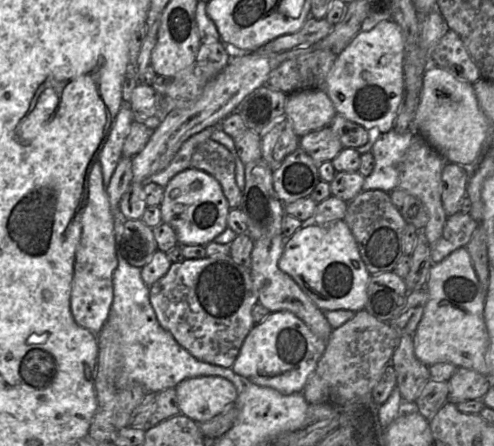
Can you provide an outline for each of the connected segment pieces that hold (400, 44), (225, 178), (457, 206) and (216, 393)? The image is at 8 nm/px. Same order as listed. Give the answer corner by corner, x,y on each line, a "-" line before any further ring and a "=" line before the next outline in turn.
391,20
359,31
337,55
325,81
325,90
338,115
355,122
368,131
377,128
386,133
394,126
404,100
404,35
401,26
=
209,138
200,144
191,157
191,167
207,172
221,185
232,208
239,208
242,191
235,179
235,157
221,143
=
447,162
441,177
442,203
449,216
462,209
462,201
467,193
469,174
465,166
=
220,376
189,378
175,388
180,412
197,423
219,415
237,399
234,384

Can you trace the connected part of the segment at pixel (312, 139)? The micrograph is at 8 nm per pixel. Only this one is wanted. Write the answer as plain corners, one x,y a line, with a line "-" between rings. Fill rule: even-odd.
329,126
300,137
299,147
317,163
331,161
343,149
338,137

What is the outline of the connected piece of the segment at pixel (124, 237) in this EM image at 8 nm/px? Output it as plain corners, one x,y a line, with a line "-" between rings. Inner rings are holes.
128,219
115,227
115,246
118,259
142,268
158,250
153,229
141,219

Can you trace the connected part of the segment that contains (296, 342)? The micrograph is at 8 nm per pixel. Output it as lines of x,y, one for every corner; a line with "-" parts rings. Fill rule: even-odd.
289,311
270,312
260,323
255,324
245,338
232,369
257,385
273,388
284,394
303,392
310,375
323,355
326,341
318,337
308,325

